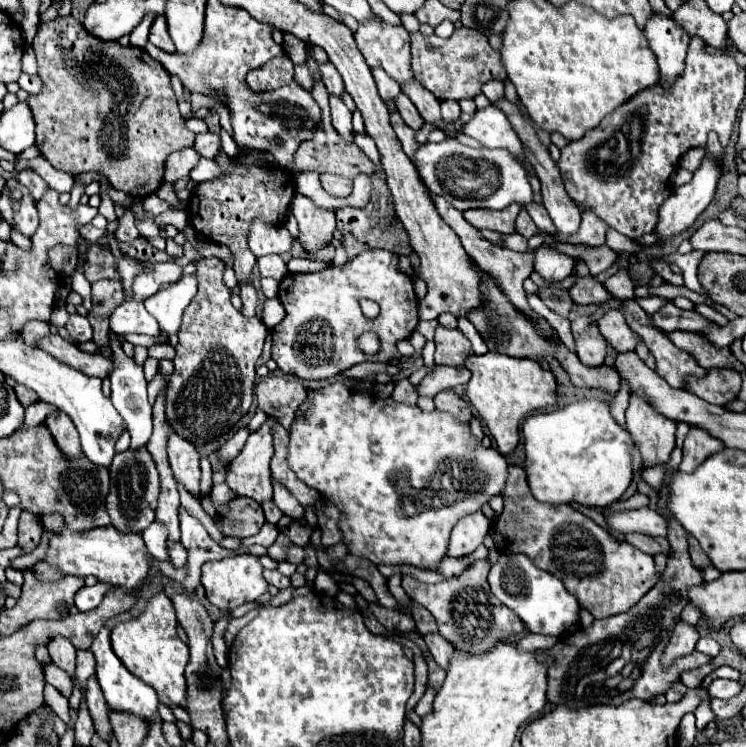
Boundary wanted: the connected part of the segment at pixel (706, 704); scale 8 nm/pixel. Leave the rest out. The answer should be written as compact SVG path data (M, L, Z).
M703 691L704 699L702 699L702 703L698 705L698 709L694 711L694 715L696 715L696 729L698 731L704 731L704 727L710 723L710 721L714 721L714 713L710 711L710 699L708 699L708 695L706 695L707 691Z

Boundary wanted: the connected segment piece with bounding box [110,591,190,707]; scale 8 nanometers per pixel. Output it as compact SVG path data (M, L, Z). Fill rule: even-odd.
M158 591L146 605L146 609L132 619L120 621L112 627L112 649L130 673L152 685L160 697L160 703L172 707L186 707L186 681L184 667L188 657L188 645L178 637L176 615L172 601L164 591Z

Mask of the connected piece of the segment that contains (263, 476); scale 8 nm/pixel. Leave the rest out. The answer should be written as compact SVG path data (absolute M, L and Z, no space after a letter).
M268 417L266 423L254 431L244 449L230 463L228 485L240 495L252 497L258 503L272 499L272 481L270 481L270 459L274 455L274 437L272 429L280 421Z

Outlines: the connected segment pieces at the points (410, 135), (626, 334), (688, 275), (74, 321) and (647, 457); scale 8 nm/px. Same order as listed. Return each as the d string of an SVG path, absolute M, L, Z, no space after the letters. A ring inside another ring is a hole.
M392 113L392 115L390 115L390 123L392 123L392 129L394 129L396 137L400 139L406 155L408 155L408 157L414 157L414 149L420 149L420 143L416 141L416 131L410 129L410 127L402 121L402 117L400 117L398 113Z
M608 309L600 317L598 327L600 327L600 333L606 337L606 341L610 341L610 345L618 353L634 351L634 347L640 341L640 337L626 325L626 317L620 309Z
M692 251L688 255L680 255L680 253L672 253L672 255L666 255L662 257L664 263L668 265L678 265L682 269L682 277L684 277L684 285L696 293L704 293L698 279L696 279L696 269L698 269L698 263L702 261L704 253L702 251Z
M72 315L70 321L68 321L68 325L66 325L66 329L68 329L70 335L72 335L74 339L78 339L80 343L92 341L92 337L94 337L94 331L92 331L90 321L88 321L86 317L82 317L82 315Z
M642 389L630 395L626 427L638 443L644 467L660 465L670 459L670 453L676 447L676 421L654 411Z

